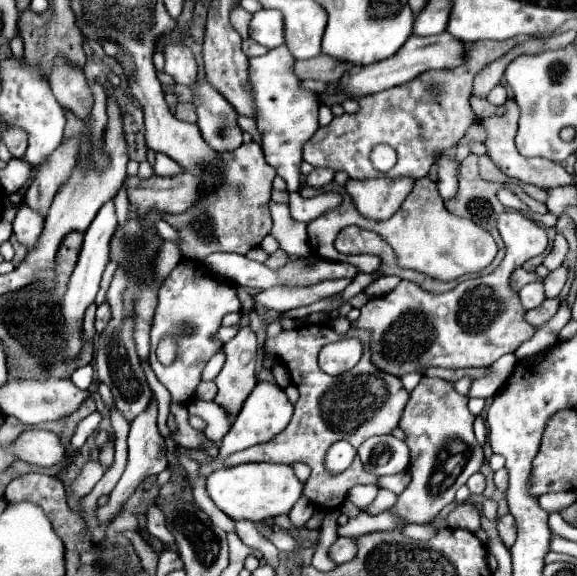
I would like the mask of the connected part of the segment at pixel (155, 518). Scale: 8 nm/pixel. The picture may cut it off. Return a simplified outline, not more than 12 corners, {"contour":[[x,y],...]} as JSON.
{"contour":[[151,505],[147,531],[163,543],[173,543],[173,535],[165,525],[165,515]]}

